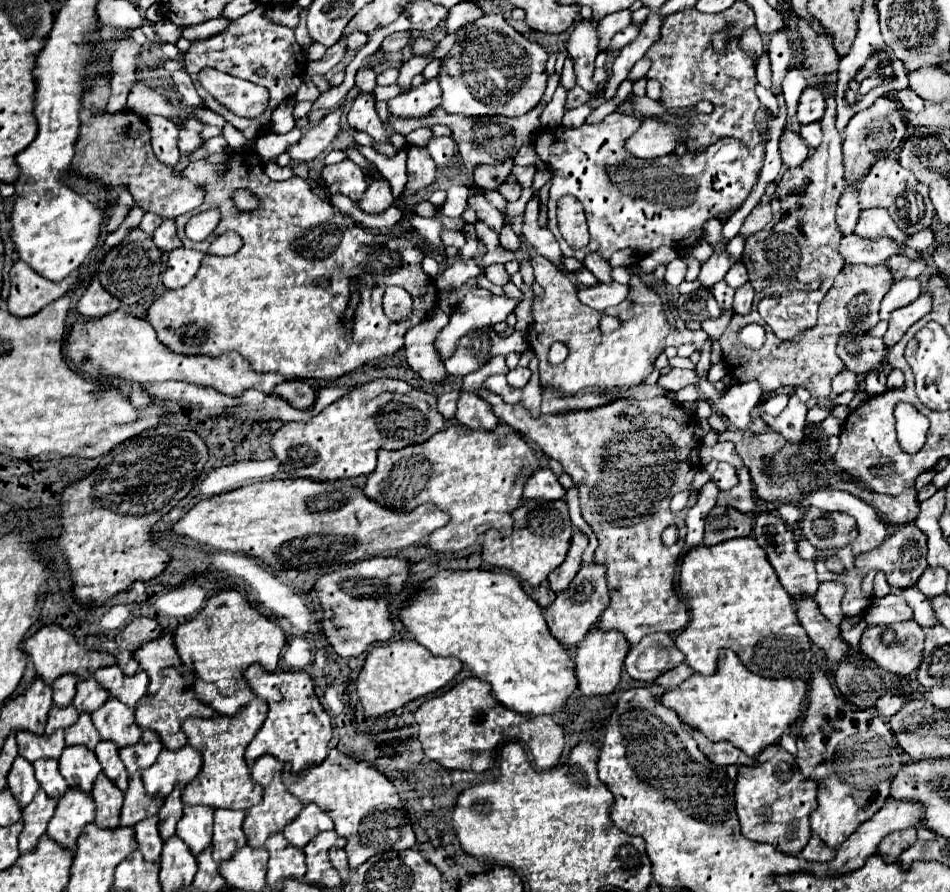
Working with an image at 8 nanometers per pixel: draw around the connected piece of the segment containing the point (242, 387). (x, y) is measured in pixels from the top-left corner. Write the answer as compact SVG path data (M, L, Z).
M121 310L111 312L99 320L81 318L71 330L67 352L69 352L71 368L79 374L95 376L95 378L115 376L135 384L181 380L197 386L215 388L217 392L227 396L241 396L249 388L261 390L267 396L271 396L275 390L275 384L287 382L287 378L279 374L257 374L253 368L249 368L247 360L239 356L239 352L227 352L217 358L183 356L183 354L171 352L165 344L159 342L153 326L147 320L135 318Z

